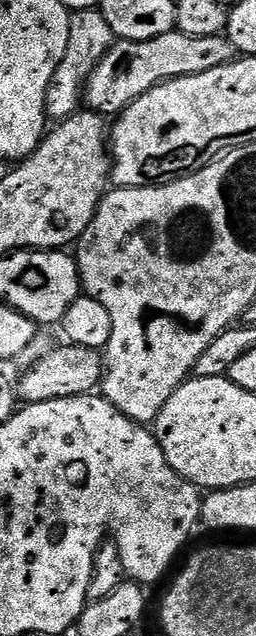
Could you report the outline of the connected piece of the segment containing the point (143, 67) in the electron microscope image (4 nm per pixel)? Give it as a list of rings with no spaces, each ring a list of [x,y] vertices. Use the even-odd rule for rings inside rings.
[[[173,31],[145,41],[117,40],[86,78],[87,108],[104,115],[119,115],[126,106],[158,87],[163,81],[202,75],[202,71],[222,67],[227,61],[233,60],[237,53],[224,35],[203,37]]]

